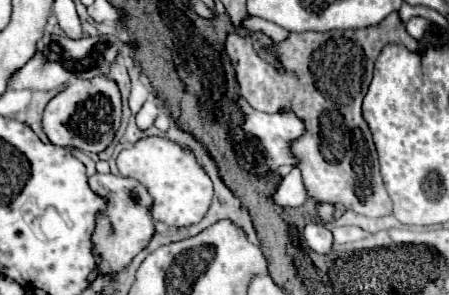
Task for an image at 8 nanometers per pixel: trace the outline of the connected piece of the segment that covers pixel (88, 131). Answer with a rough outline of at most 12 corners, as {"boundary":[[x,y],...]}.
{"boundary":[[108,77],[76,79],[48,103],[54,145],[100,153],[120,125]]}

